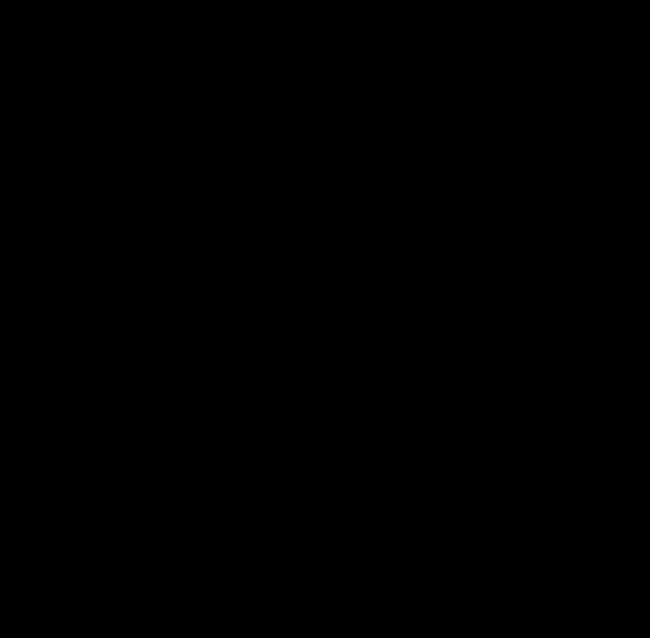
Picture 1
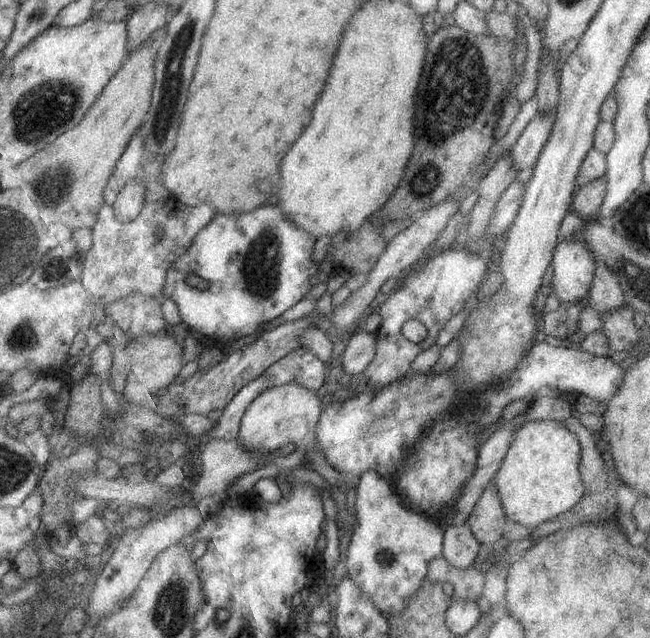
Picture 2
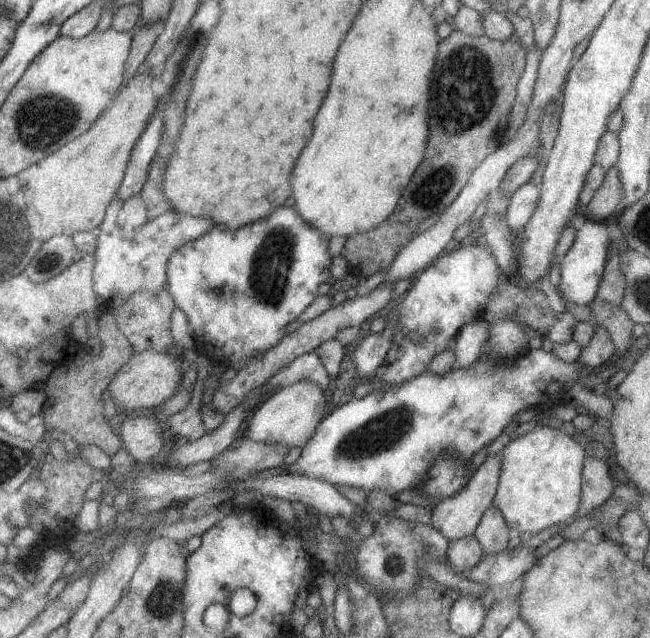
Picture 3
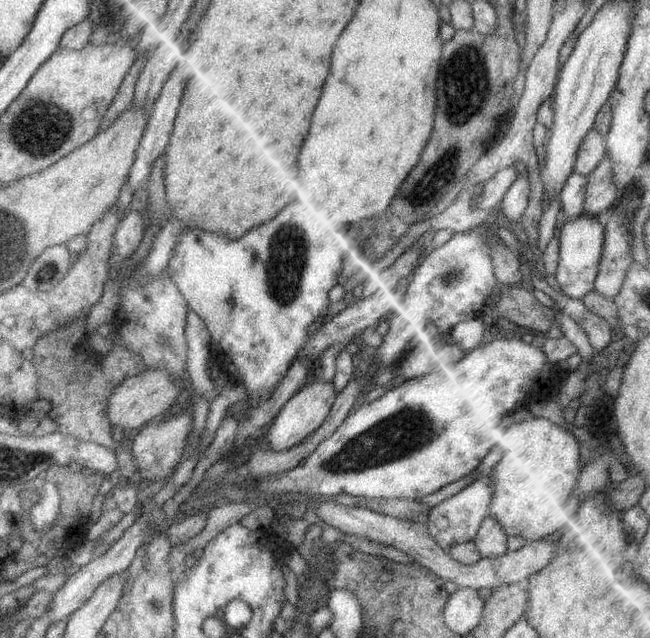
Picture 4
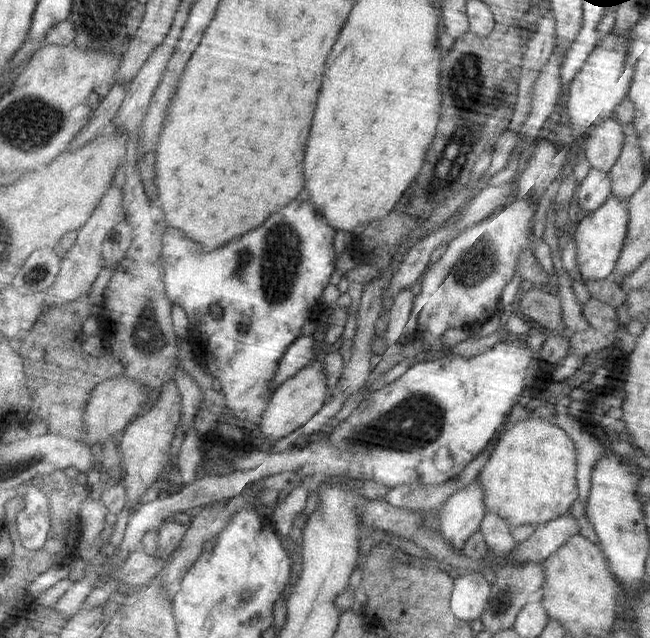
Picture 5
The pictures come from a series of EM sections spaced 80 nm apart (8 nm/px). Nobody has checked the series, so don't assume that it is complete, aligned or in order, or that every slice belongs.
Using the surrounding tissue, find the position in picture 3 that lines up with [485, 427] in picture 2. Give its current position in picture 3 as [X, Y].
[490, 436]

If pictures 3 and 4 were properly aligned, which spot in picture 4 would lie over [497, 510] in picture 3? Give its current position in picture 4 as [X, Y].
[498, 514]

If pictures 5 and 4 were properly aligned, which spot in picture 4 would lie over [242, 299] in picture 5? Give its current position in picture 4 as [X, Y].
[258, 299]

